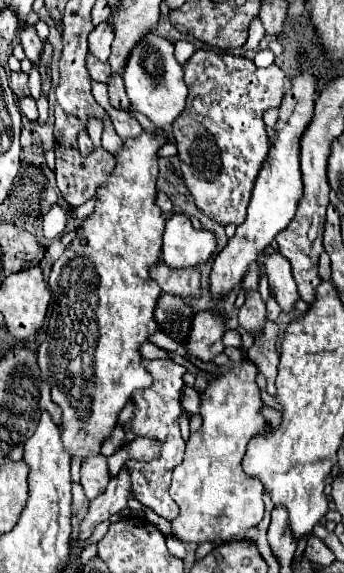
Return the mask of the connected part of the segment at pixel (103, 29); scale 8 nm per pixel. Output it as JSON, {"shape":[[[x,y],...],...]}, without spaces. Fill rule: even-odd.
{"shape":[[[100,23],[88,37],[88,45],[90,45],[90,53],[94,57],[98,57],[100,61],[108,61],[110,55],[110,45],[114,39],[114,29],[110,23]]]}

